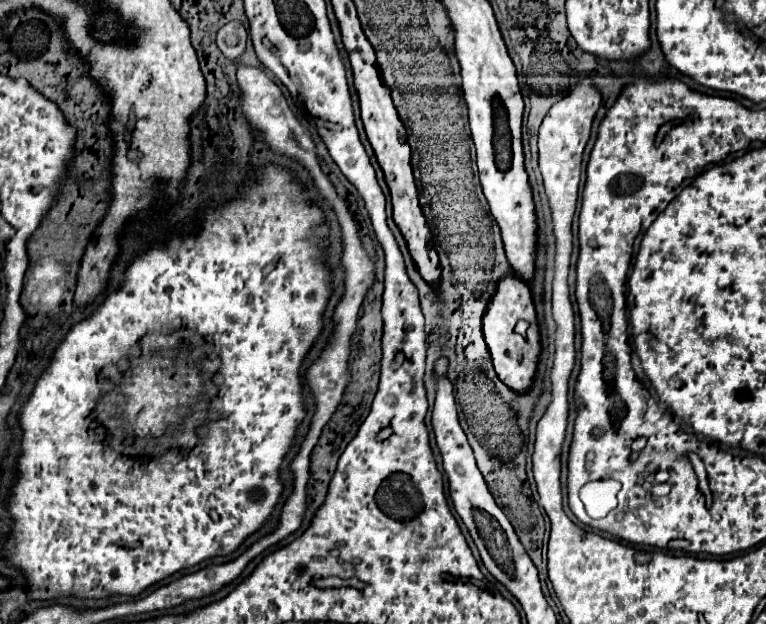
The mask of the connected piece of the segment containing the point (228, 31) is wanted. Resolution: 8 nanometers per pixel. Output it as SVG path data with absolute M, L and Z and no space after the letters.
M236 20L224 24L216 32L216 44L218 44L218 48L222 50L222 54L226 58L232 58L232 60L236 60L244 52L246 38L248 38L246 28L240 22L236 22Z

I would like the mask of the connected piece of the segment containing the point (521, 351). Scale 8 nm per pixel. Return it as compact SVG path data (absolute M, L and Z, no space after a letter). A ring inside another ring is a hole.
M510 272L498 282L496 292L492 294L492 300L488 302L488 308L482 316L482 330L484 330L484 340L490 350L491 361L496 368L498 378L515 392L523 394L529 391L534 380L534 372L536 372L536 362L540 356L540 334L538 334L532 294L528 284L522 278ZM512 312L518 312L518 314L512 316ZM520 320L530 322L530 330L526 336L520 336L514 332L514 326Z

